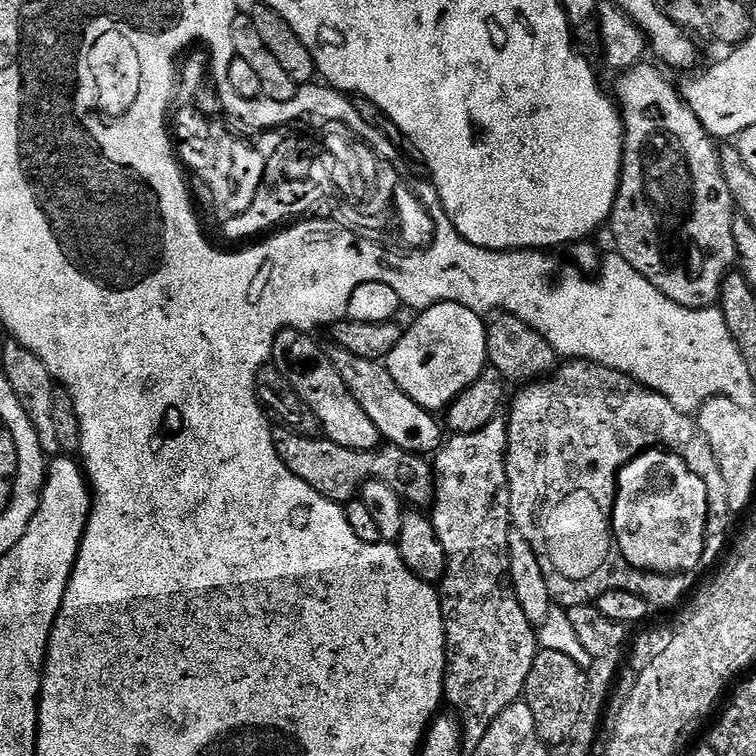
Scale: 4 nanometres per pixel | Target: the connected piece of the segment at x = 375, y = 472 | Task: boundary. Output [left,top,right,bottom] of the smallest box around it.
[272,426,436,506]

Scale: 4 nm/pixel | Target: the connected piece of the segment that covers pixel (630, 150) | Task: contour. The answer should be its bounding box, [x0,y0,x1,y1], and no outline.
[610,62,738,308]

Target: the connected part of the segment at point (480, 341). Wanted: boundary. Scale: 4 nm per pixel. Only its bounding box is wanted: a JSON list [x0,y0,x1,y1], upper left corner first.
[386,304,489,414]

